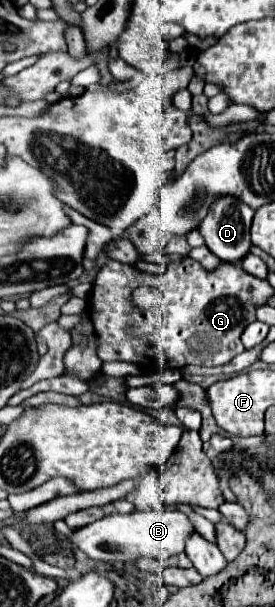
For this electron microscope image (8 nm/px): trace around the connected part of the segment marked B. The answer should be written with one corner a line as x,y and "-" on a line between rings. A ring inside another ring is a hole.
177,509
163,511
133,511
129,515
109,515
87,527
73,531
71,545
77,545
91,559
99,561
135,561
139,557
151,557
165,563
169,557
185,553
185,541
195,533
195,525
189,517

